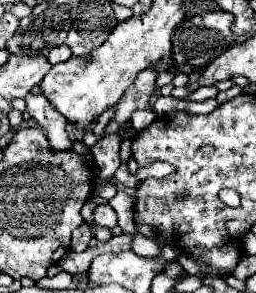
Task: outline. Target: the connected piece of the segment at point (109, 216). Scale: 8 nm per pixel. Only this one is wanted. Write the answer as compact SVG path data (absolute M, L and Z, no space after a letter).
M100 204L100 206L96 206L92 218L94 218L94 224L96 224L96 226L106 226L106 228L114 228L116 222L118 222L118 220L116 220L116 212L112 210L110 204Z

